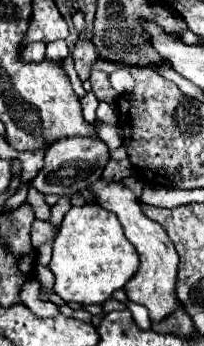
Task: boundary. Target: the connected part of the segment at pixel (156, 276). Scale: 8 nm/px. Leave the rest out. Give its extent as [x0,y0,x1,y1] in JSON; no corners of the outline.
[89,179,179,321]

